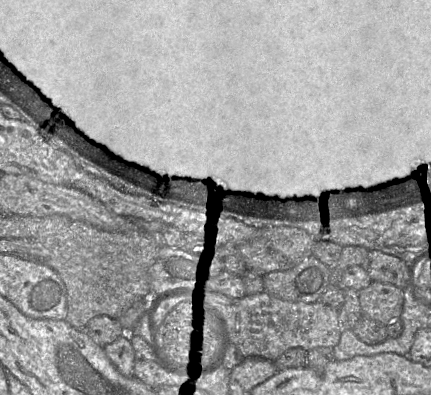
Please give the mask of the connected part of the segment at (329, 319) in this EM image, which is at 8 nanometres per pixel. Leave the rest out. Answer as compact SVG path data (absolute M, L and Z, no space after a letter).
M265 292L255 294L255 295L247 295L245 298L242 298L242 299L233 299L233 298L227 297L225 295L222 295L220 293L218 295L212 295L212 296L207 296L207 297L216 306L218 306L219 309L221 310L221 313L222 313L224 322L226 324L231 343L233 345L235 345L240 350L240 352L244 356L244 358L262 358L262 359L266 359L266 360L275 362L282 354L284 354L289 349L302 348L306 351L309 351L311 349L318 348L318 347L331 347L331 348L333 348L337 345L337 343L340 340L341 323L340 323L340 320L339 320L338 309L327 306L327 305L325 305L325 304L323 304L319 301L315 302L315 303L289 302L289 301L284 301L284 300L281 300L279 298L276 298L276 297L270 295L269 293L265 293Z

